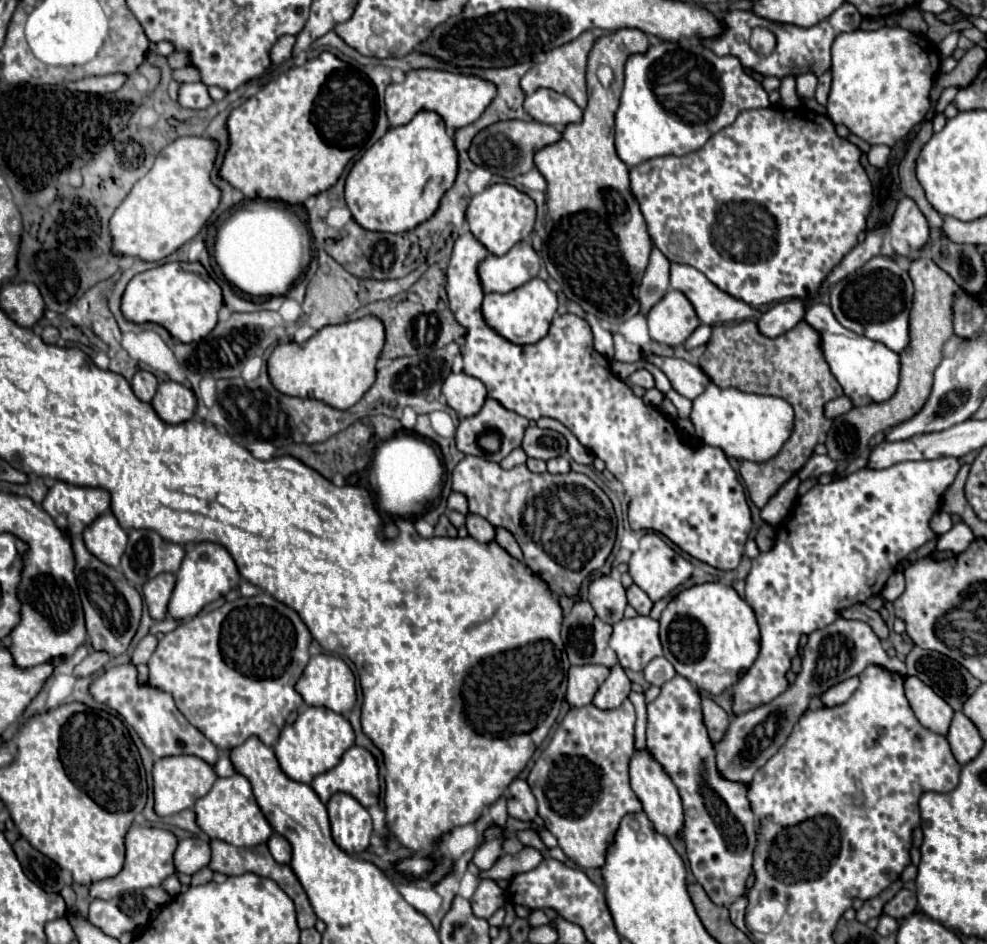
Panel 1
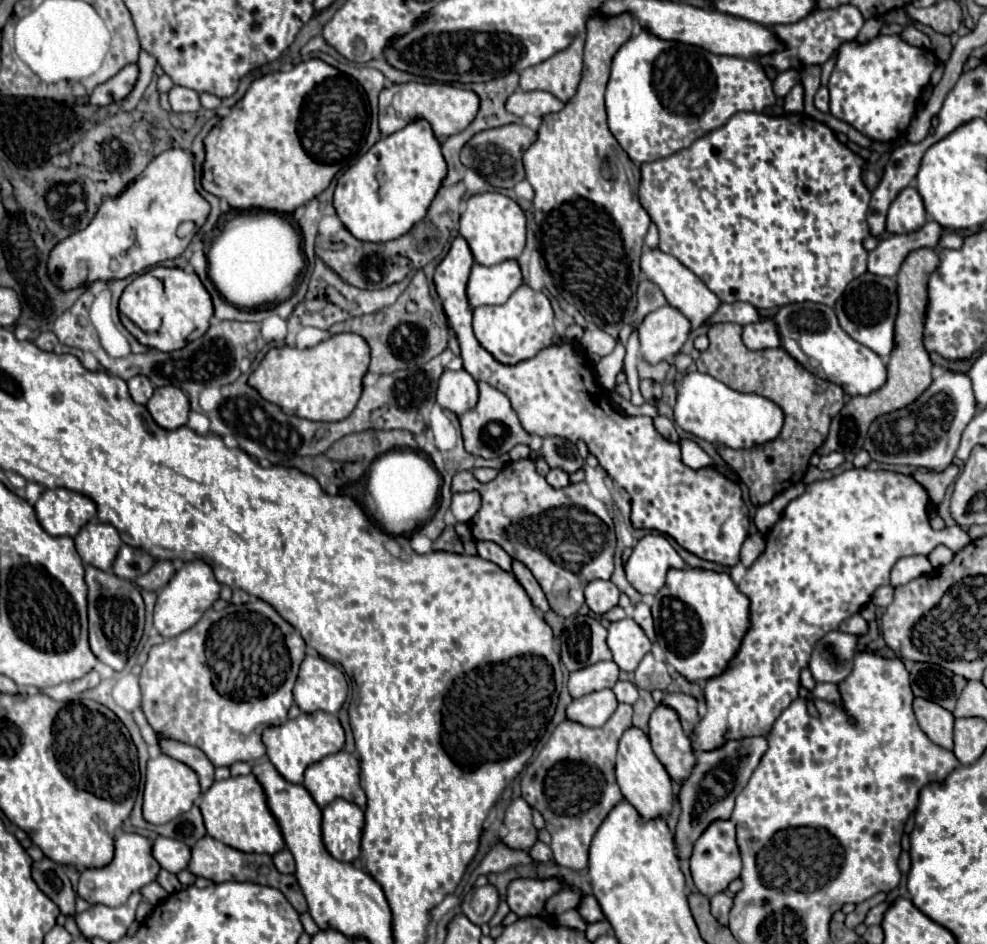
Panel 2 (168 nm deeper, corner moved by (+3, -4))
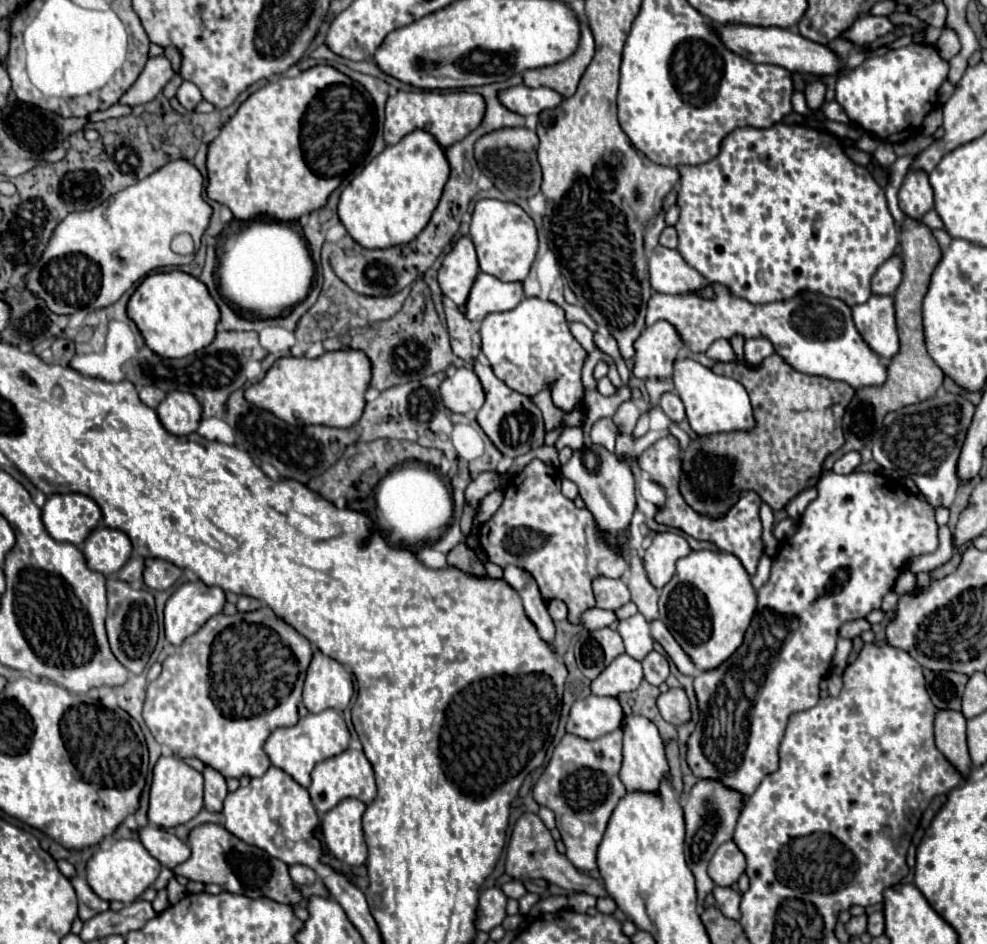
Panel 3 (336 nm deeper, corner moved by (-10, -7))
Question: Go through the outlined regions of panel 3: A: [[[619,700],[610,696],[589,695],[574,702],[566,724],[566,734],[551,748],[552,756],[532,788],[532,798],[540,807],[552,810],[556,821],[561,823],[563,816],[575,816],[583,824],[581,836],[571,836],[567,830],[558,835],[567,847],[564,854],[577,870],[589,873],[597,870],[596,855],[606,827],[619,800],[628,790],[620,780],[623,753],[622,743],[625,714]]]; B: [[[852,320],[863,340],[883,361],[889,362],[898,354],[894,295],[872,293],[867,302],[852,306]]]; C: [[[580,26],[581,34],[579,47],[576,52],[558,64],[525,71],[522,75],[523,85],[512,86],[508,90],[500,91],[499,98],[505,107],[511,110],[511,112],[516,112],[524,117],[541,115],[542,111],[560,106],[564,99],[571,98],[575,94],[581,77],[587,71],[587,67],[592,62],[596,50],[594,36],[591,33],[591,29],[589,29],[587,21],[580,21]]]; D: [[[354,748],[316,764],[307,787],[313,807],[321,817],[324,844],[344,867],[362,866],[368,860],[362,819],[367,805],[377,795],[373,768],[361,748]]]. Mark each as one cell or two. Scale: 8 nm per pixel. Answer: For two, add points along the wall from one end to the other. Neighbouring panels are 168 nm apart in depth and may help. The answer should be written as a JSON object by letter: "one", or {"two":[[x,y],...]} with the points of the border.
{"A":{"two":[[621,725],[619,724],[609,733],[594,739],[587,739],[574,733],[567,733]]},"B":"one","C":{"two":[[523,85],[529,87],[549,87],[554,89],[563,99]]},"D":{"two":[[366,805],[360,799],[346,797],[321,818]]}}

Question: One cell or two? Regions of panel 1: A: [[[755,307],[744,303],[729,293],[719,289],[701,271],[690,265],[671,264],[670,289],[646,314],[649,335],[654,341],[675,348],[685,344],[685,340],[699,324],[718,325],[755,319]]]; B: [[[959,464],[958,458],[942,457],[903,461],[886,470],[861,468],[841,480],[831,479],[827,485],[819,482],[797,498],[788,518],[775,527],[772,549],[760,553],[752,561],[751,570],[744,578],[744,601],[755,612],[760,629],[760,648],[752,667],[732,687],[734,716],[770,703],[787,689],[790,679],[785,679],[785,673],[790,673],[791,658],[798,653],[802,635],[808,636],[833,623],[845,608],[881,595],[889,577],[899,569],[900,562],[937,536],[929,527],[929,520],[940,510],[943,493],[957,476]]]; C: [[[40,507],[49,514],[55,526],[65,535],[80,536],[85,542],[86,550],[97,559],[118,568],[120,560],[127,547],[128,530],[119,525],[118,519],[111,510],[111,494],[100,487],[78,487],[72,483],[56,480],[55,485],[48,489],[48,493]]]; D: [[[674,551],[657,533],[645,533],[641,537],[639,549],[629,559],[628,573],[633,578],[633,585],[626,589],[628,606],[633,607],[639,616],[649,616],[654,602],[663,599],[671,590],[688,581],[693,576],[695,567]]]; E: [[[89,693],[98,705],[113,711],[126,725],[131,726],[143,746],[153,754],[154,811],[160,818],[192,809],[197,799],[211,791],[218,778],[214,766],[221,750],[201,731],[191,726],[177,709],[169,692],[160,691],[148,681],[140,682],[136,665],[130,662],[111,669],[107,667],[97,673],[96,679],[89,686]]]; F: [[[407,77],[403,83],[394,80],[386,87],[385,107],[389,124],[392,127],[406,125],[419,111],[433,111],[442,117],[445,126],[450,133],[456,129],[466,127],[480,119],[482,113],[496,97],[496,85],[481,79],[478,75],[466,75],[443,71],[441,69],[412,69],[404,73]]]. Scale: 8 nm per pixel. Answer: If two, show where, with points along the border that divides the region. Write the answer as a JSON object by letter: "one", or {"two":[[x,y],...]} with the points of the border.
{"A":{"two":[[670,288],[679,290],[686,297],[701,323]]},"B":"one","C":{"two":[[110,510],[106,510],[96,517],[82,531],[81,536]]},"D":{"two":[[634,583],[644,592],[653,602]]},"E":{"two":[[155,759],[162,756],[188,753],[199,756],[213,766]]},"F":"one"}

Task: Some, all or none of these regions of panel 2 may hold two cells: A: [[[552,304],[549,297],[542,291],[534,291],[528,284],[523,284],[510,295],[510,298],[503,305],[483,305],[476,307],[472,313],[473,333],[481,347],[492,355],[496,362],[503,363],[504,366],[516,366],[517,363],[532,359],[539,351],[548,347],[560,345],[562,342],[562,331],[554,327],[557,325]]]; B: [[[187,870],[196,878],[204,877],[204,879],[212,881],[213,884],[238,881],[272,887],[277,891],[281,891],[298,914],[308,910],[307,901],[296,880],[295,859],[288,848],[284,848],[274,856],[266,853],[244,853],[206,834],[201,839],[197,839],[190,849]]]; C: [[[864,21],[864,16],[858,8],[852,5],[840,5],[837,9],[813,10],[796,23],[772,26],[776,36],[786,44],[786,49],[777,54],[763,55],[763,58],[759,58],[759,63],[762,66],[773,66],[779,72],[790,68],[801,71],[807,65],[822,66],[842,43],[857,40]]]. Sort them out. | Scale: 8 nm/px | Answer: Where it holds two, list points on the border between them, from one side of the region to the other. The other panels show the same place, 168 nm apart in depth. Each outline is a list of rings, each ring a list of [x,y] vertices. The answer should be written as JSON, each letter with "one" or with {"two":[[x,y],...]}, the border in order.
{"A":"one","B":{"two":[[273,856],[272,864],[280,872],[294,874]]},"C":"one"}

